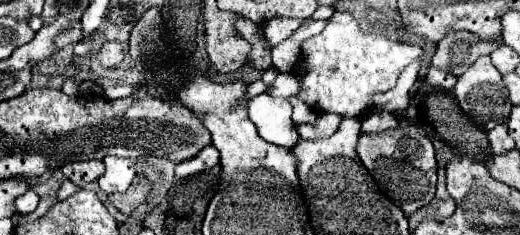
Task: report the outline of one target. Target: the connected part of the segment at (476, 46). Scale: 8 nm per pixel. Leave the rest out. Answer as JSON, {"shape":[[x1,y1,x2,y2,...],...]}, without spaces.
{"shape":[[453,32,437,44,437,52,431,58,431,66,453,76,461,76,479,56,491,54,499,42,481,42,471,32]]}

